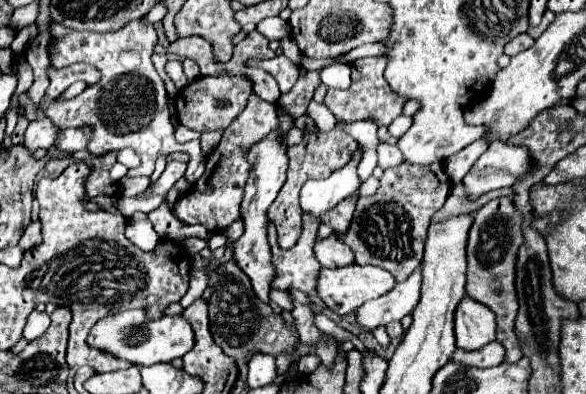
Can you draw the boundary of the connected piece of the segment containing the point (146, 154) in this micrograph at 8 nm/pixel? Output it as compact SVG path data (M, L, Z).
M137 19L125 25L123 29L111 33L71 31L67 37L57 39L57 51L55 55L49 56L50 64L57 69L77 62L91 63L93 67L99 69L101 79L71 101L53 103L51 99L45 97L41 101L45 115L59 129L93 125L95 131L87 149L95 155L131 147L141 157L141 167L130 170L127 173L129 177L150 177L155 167L155 159L159 155L169 155L173 151L187 153L191 157L189 161L191 169L193 165L199 165L203 161L199 141L189 141L181 145L173 137L173 125L167 107L167 91L151 61L155 45L157 45L157 33L153 25Z

